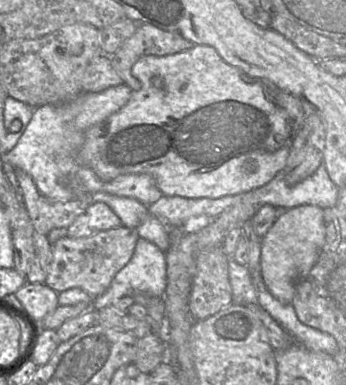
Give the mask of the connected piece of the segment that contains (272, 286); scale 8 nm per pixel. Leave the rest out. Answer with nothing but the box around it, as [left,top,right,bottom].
[260,205,325,304]

